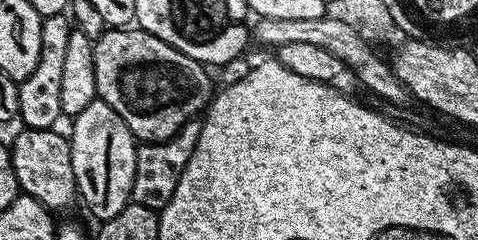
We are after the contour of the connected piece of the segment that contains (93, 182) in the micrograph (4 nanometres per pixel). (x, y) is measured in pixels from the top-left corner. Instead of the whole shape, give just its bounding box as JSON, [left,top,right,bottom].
[71,98,137,221]

